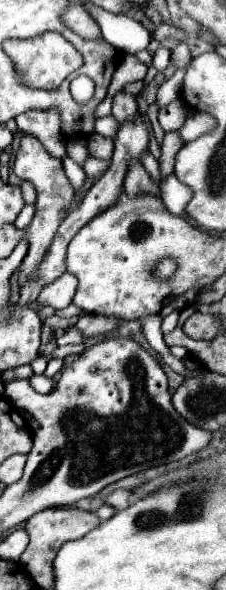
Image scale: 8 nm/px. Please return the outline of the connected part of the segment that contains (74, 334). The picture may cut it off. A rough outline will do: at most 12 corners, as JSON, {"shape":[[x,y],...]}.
{"shape":[[70,326],[66,334],[57,338],[58,346],[70,342],[86,342],[86,338],[76,326]]}

